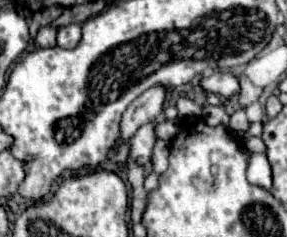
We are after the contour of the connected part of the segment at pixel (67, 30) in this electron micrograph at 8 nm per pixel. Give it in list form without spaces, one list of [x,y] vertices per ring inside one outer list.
[[[69,24],[59,30],[57,34],[57,46],[61,48],[75,48],[81,40],[81,26],[79,24]]]

